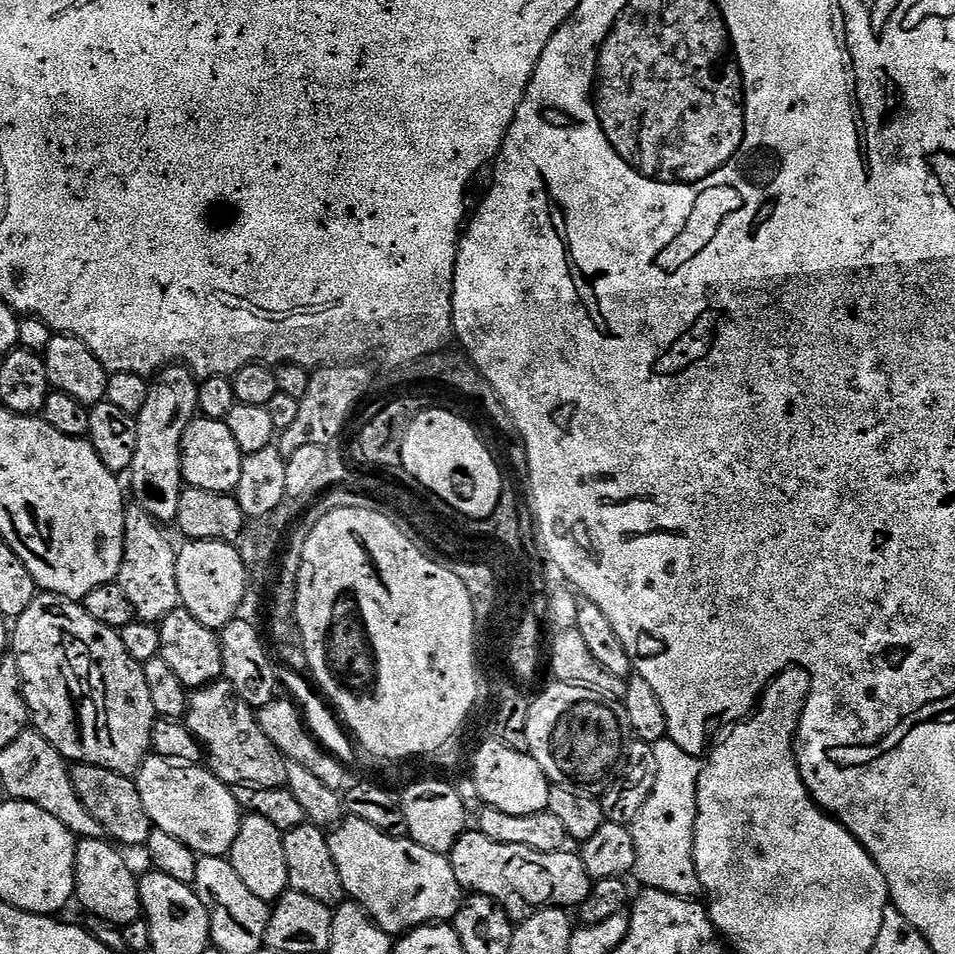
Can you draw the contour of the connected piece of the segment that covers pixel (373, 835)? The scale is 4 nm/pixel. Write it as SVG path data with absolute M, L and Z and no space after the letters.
M351 818L335 825L328 841L345 893L389 936L399 938L425 924L455 921L462 889L445 853L426 850L411 838L390 836L370 822Z

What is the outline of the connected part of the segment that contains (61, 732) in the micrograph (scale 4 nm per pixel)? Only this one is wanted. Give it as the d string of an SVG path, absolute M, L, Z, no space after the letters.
M38 594L26 614L15 617L14 627L10 632L10 652L16 657L18 670L22 670L22 686L24 697L28 703L28 714L36 731L41 732L54 747L64 755L64 759L77 764L93 764L94 766L106 766L106 770L120 772L124 776L132 776L140 765L148 759L152 752L152 731L158 719L154 710L154 702L150 694L148 680L144 676L143 667L130 654L126 654L126 646L122 646L122 638L117 629L110 626L102 626L102 622L86 614L83 603L68 600L64 596L53 596L51 594Z

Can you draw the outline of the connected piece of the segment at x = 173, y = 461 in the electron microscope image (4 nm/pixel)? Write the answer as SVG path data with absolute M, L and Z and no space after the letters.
M169 366L155 373L148 389L146 406L142 406L138 422L138 450L130 469L132 488L141 507L161 522L175 521L178 502L182 502L185 490L182 474L182 438L186 430L197 419L198 377L187 366Z

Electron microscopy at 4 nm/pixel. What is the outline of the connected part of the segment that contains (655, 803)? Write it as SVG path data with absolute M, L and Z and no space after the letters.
M667 738L652 745L658 762L658 779L650 798L646 798L638 818L631 822L636 847L634 876L645 888L657 888L666 894L696 898L701 895L700 879L694 862L694 834L698 814L698 778L702 764L697 757L686 754L682 746Z

